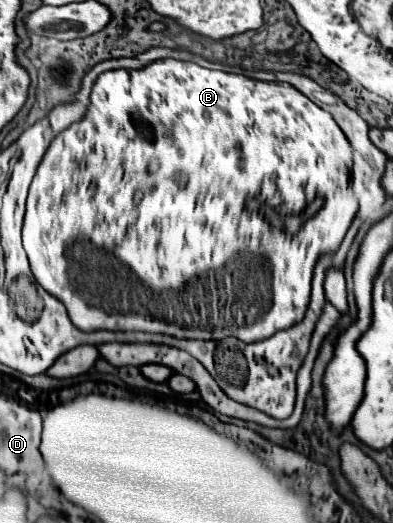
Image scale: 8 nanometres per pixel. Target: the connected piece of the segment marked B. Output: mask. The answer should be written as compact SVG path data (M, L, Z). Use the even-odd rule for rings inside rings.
M163 59L141 71L117 69L99 75L91 91L91 105L87 109L87 115L79 123L73 123L69 129L65 129L53 139L51 147L47 149L37 169L37 175L31 183L29 197L27 197L23 247L27 251L35 281L49 295L57 297L67 307L71 323L81 331L101 331L101 329L145 331L145 333L171 335L177 339L201 339L201 341L221 341L227 337L235 337L239 341L253 343L259 339L267 339L279 329L287 329L295 325L295 321L303 319L303 313L307 311L307 297L311 293L311 269L315 267L315 261L319 259L321 253L329 253L339 247L339 241L343 241L355 213L357 213L357 201L355 195L351 193L351 145L347 137L343 137L343 131L337 129L335 121L331 121L329 113L315 107L313 101L303 97L297 89L291 89L291 85L253 81L243 75L203 69L197 67L195 63ZM265 205L269 205L273 211L277 211L283 217L293 217L297 221L295 225L299 225L297 231L295 229L293 233L287 231L285 223L281 227L273 227L265 219L265 213L269 209ZM185 245L189 245L189 263L199 263L199 265L169 265L169 259L165 257L185 257ZM169 287L171 289L185 287L181 295L183 307L177 309L181 311L185 309L183 315L189 317L189 321L201 321L203 313L209 313L213 317L211 321L221 321L221 311L223 315L227 315L225 321L217 323L217 327L193 327L193 329L185 329L175 323L161 321L159 305L153 305L155 303L153 295L157 297L161 295L161 291L167 293Z

